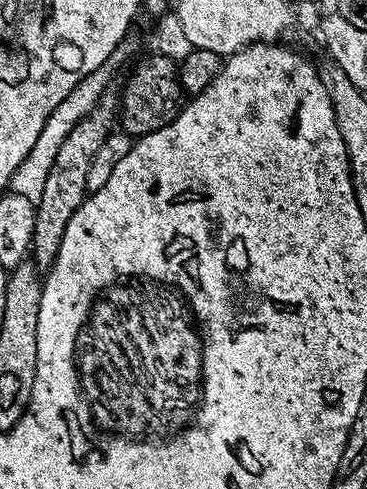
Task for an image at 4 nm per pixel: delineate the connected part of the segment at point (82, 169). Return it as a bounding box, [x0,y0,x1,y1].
[29,89,120,271]

